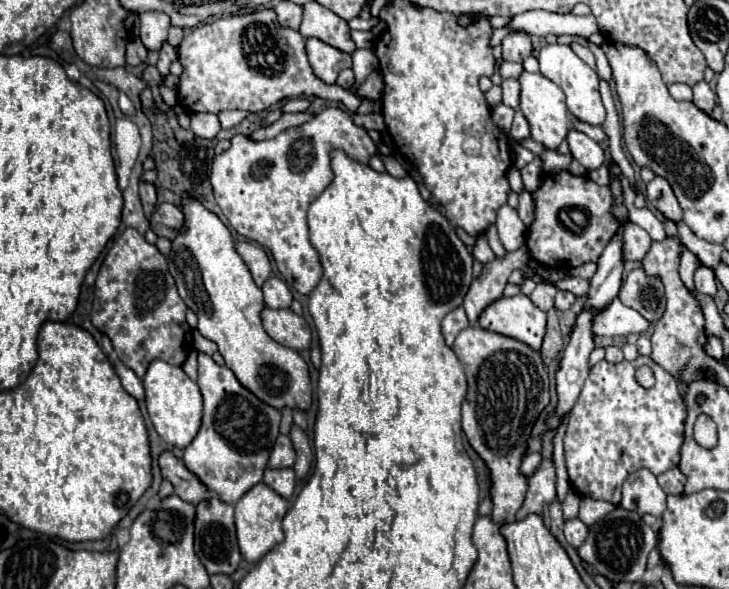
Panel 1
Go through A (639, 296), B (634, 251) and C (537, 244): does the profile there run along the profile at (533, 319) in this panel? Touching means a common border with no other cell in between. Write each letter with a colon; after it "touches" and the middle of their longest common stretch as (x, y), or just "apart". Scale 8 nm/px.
A: apart
B: apart
C: apart

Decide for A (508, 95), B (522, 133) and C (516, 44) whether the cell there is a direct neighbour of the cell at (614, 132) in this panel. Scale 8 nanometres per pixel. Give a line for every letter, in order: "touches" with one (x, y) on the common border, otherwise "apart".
A: apart
B: apart
C: apart

